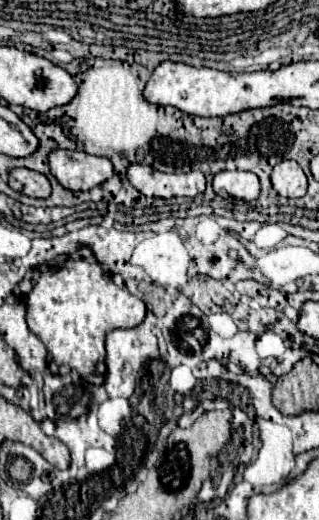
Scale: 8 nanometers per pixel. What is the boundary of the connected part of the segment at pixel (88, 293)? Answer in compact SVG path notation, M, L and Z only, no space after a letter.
M68 259L58 271L46 271L26 295L28 329L38 335L58 365L68 365L82 377L96 371L96 363L104 359L106 331L118 327L136 327L144 321L146 305L124 287L118 287L110 275L86 259Z

